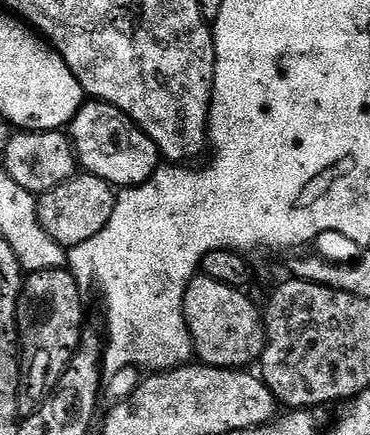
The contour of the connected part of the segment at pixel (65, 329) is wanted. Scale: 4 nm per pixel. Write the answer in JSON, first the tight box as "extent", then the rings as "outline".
{"extent":[16,268,86,416],"outline":[[[63,268],[31,273],[20,288],[16,303],[16,330],[20,346],[20,415],[29,416],[56,389],[86,327],[80,288],[75,276]]]}

